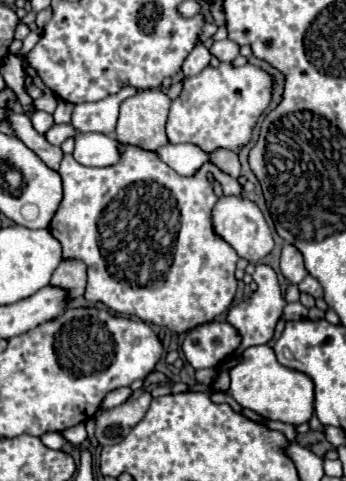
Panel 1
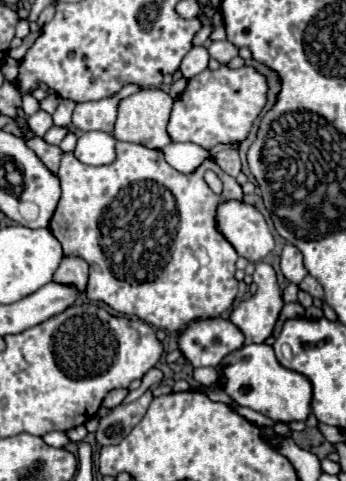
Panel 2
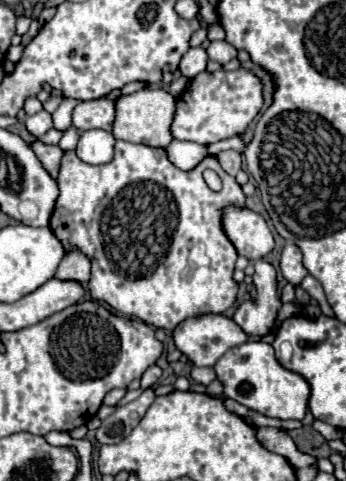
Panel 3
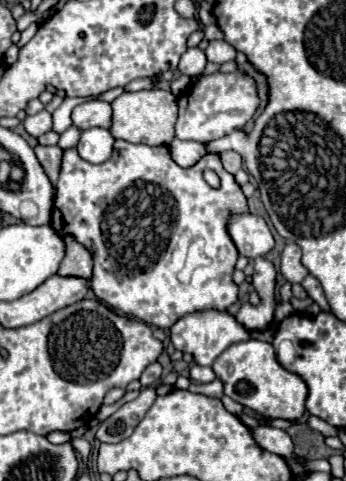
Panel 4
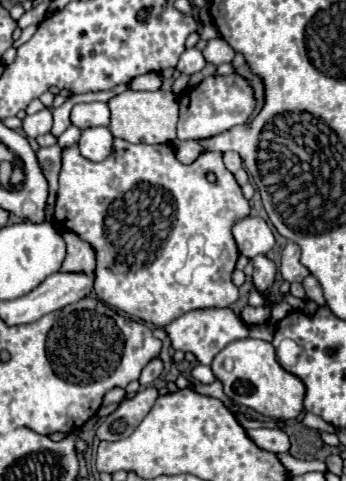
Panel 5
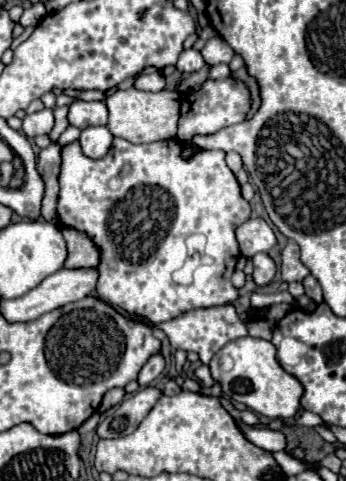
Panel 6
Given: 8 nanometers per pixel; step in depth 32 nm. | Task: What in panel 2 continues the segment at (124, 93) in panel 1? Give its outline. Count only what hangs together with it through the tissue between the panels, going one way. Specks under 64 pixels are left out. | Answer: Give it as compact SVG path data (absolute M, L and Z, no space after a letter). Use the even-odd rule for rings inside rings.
M126 84L118 94L108 96L104 100L98 102L82 102L76 104L74 114L72 114L72 124L82 130L102 130L112 134L114 130L114 122L116 122L116 112L118 112L118 104L122 98L136 94L140 88L134 84Z

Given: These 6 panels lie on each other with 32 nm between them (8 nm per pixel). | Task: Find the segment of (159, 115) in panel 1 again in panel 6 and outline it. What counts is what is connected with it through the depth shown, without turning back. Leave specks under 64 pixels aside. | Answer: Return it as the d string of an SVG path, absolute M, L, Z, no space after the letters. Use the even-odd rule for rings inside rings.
M122 90L114 92L106 100L108 106L108 130L124 138L132 144L142 144L142 142L156 142L156 140L172 140L176 138L176 124L178 124L178 110L180 110L180 94L170 92L170 90L160 90L160 92L142 92L142 90Z

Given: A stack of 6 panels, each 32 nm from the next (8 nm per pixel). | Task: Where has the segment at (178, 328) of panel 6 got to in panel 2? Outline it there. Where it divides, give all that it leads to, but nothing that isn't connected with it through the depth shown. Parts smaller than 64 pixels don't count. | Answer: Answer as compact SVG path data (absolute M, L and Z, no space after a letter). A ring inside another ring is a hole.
M222 318L192 322L178 334L178 346L194 368L220 364L220 360L240 348L242 342L242 332L230 320Z

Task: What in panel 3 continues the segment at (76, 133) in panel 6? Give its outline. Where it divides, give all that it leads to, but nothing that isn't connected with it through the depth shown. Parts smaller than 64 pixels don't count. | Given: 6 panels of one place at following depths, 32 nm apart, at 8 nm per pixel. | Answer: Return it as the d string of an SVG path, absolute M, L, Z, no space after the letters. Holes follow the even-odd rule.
M71 126L66 130L59 142L59 146L63 151L75 150L79 140L77 129Z

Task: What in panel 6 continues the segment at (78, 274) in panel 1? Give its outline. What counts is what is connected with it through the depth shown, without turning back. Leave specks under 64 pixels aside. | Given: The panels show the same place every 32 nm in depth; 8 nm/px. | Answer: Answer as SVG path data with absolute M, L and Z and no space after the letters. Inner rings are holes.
M62 228L64 240L68 244L68 258L64 268L96 268L98 266L98 248L82 232L72 228Z

